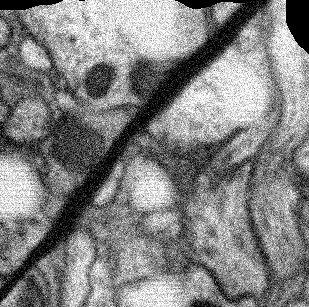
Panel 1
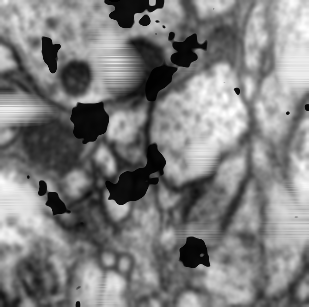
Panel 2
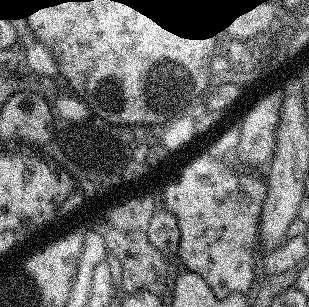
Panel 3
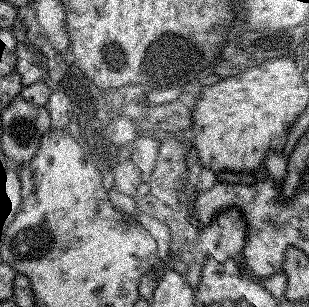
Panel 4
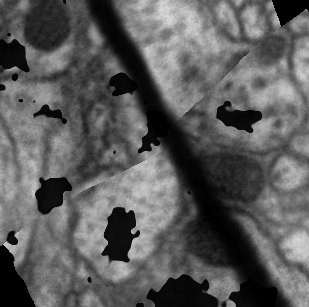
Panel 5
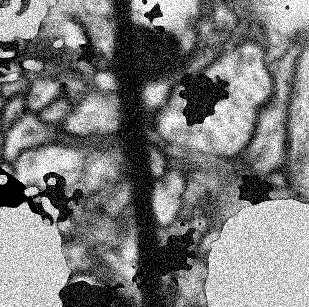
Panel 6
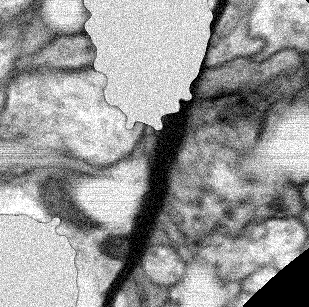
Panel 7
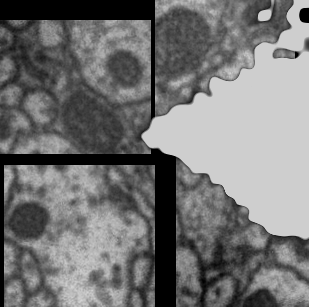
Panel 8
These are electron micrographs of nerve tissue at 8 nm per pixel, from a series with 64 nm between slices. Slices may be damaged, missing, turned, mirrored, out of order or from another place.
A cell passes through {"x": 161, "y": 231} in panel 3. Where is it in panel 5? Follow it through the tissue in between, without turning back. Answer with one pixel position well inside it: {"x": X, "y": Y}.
{"x": 97, "y": 116}

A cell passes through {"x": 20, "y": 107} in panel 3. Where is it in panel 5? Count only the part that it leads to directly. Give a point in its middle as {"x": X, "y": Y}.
{"x": 288, "y": 173}

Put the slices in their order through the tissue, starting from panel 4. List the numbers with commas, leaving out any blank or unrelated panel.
4, 8, 5, 2, 7, 1, 6, 3

